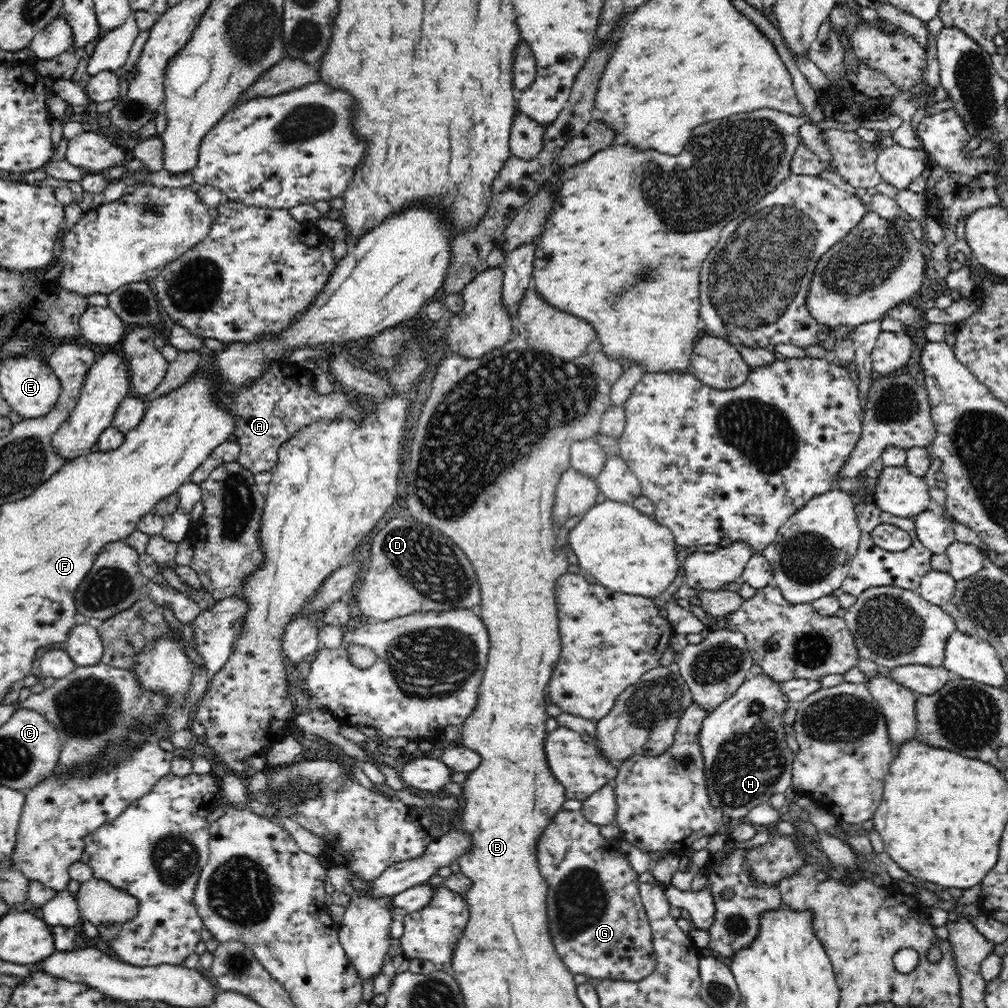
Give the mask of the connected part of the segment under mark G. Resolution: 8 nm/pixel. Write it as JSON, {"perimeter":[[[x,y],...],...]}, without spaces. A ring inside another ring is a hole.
{"perimeter":[[[560,809],[536,840],[540,872],[548,885],[548,933],[554,949],[568,970],[592,978],[639,981],[656,968],[651,926],[640,893],[638,874],[600,833],[600,825],[590,822],[581,810]]]}

